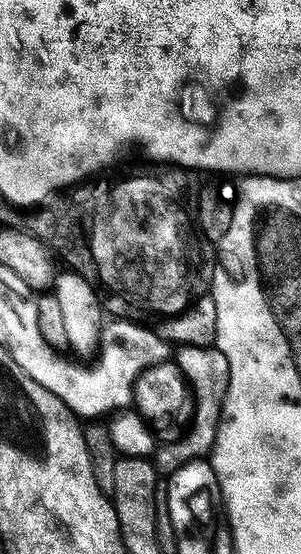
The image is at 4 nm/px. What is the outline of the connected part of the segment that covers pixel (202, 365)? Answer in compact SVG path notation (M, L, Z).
M215 345L182 346L175 351L174 361L184 373L184 378L190 387L190 415L192 423L181 438L173 442L157 445L154 455L154 465L161 475L170 476L191 462L201 461L211 455L212 445L220 427L220 418L224 415L224 397L228 391L228 365L226 356Z

